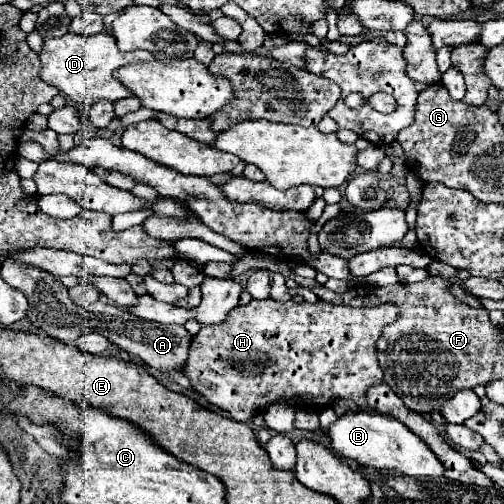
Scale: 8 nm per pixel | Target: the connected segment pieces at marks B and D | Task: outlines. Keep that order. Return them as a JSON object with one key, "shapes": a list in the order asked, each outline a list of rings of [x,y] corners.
{"shapes":[[[[348,411],[338,417],[328,427],[328,437],[332,441],[332,449],[346,459],[354,459],[356,463],[380,471],[390,471],[394,475],[410,475],[410,477],[442,477],[442,463],[430,451],[430,447],[416,437],[404,423],[394,417],[380,415],[374,411]]],[[[66,33],[62,37],[50,37],[44,39],[44,47],[40,51],[40,79],[58,87],[60,93],[64,93],[68,99],[76,103],[90,105],[94,101],[118,101],[126,95],[132,95],[132,91],[126,91],[118,79],[112,77],[112,73],[124,65],[130,65],[134,61],[154,61],[154,55],[148,51],[130,51],[122,53],[118,51],[114,37],[110,33],[98,33],[98,35],[74,35]]]]}

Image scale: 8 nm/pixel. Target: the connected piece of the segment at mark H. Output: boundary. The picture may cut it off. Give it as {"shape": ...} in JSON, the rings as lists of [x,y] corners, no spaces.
{"shape":[[[252,299],[248,305],[240,305],[230,313],[230,319],[222,325],[202,325],[200,333],[190,345],[190,367],[186,377],[194,389],[204,395],[212,405],[230,413],[232,419],[250,423],[254,415],[262,413],[274,401],[300,399],[312,401],[314,409],[324,409],[334,399],[352,399],[358,407],[366,407],[366,389],[374,383],[382,383],[382,371],[376,355],[376,341],[382,327],[394,323],[398,307],[392,303],[380,307],[344,307],[332,303],[278,303],[274,299]]]}

